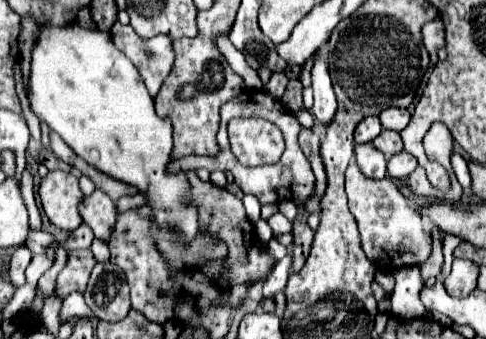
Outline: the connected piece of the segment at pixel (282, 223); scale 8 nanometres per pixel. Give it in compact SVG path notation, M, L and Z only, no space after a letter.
M275 213L267 223L269 223L269 227L271 227L271 231L275 235L281 235L281 233L289 233L291 231L291 221L287 221L281 213Z

